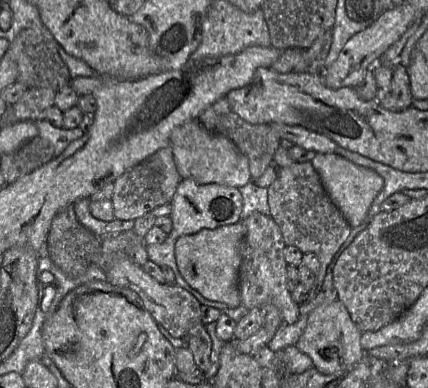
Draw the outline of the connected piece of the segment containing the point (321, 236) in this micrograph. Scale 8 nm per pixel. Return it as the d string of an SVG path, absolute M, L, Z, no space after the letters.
M312 161L294 162L282 167L276 180L267 188L270 216L279 226L285 245L298 247L303 253L314 253L320 262L313 286L301 282L291 291L298 305L313 298L323 283L328 266L353 227L329 198Z

